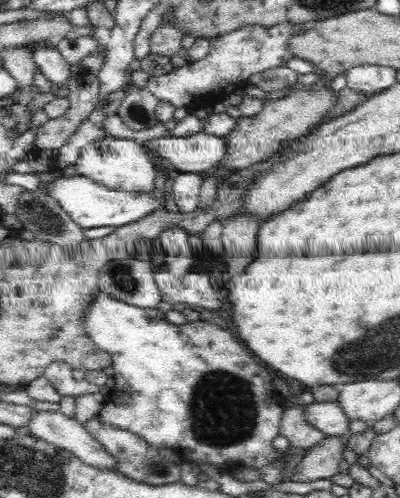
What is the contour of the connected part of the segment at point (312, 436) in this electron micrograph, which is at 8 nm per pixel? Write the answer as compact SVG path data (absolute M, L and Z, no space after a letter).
M287 407L281 419L280 435L287 438L289 447L310 450L326 436L304 419L303 407Z

